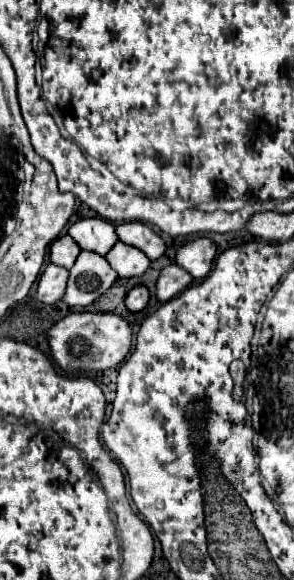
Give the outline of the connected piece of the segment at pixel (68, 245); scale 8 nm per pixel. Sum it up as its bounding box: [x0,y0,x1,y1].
[49,234,81,270]

